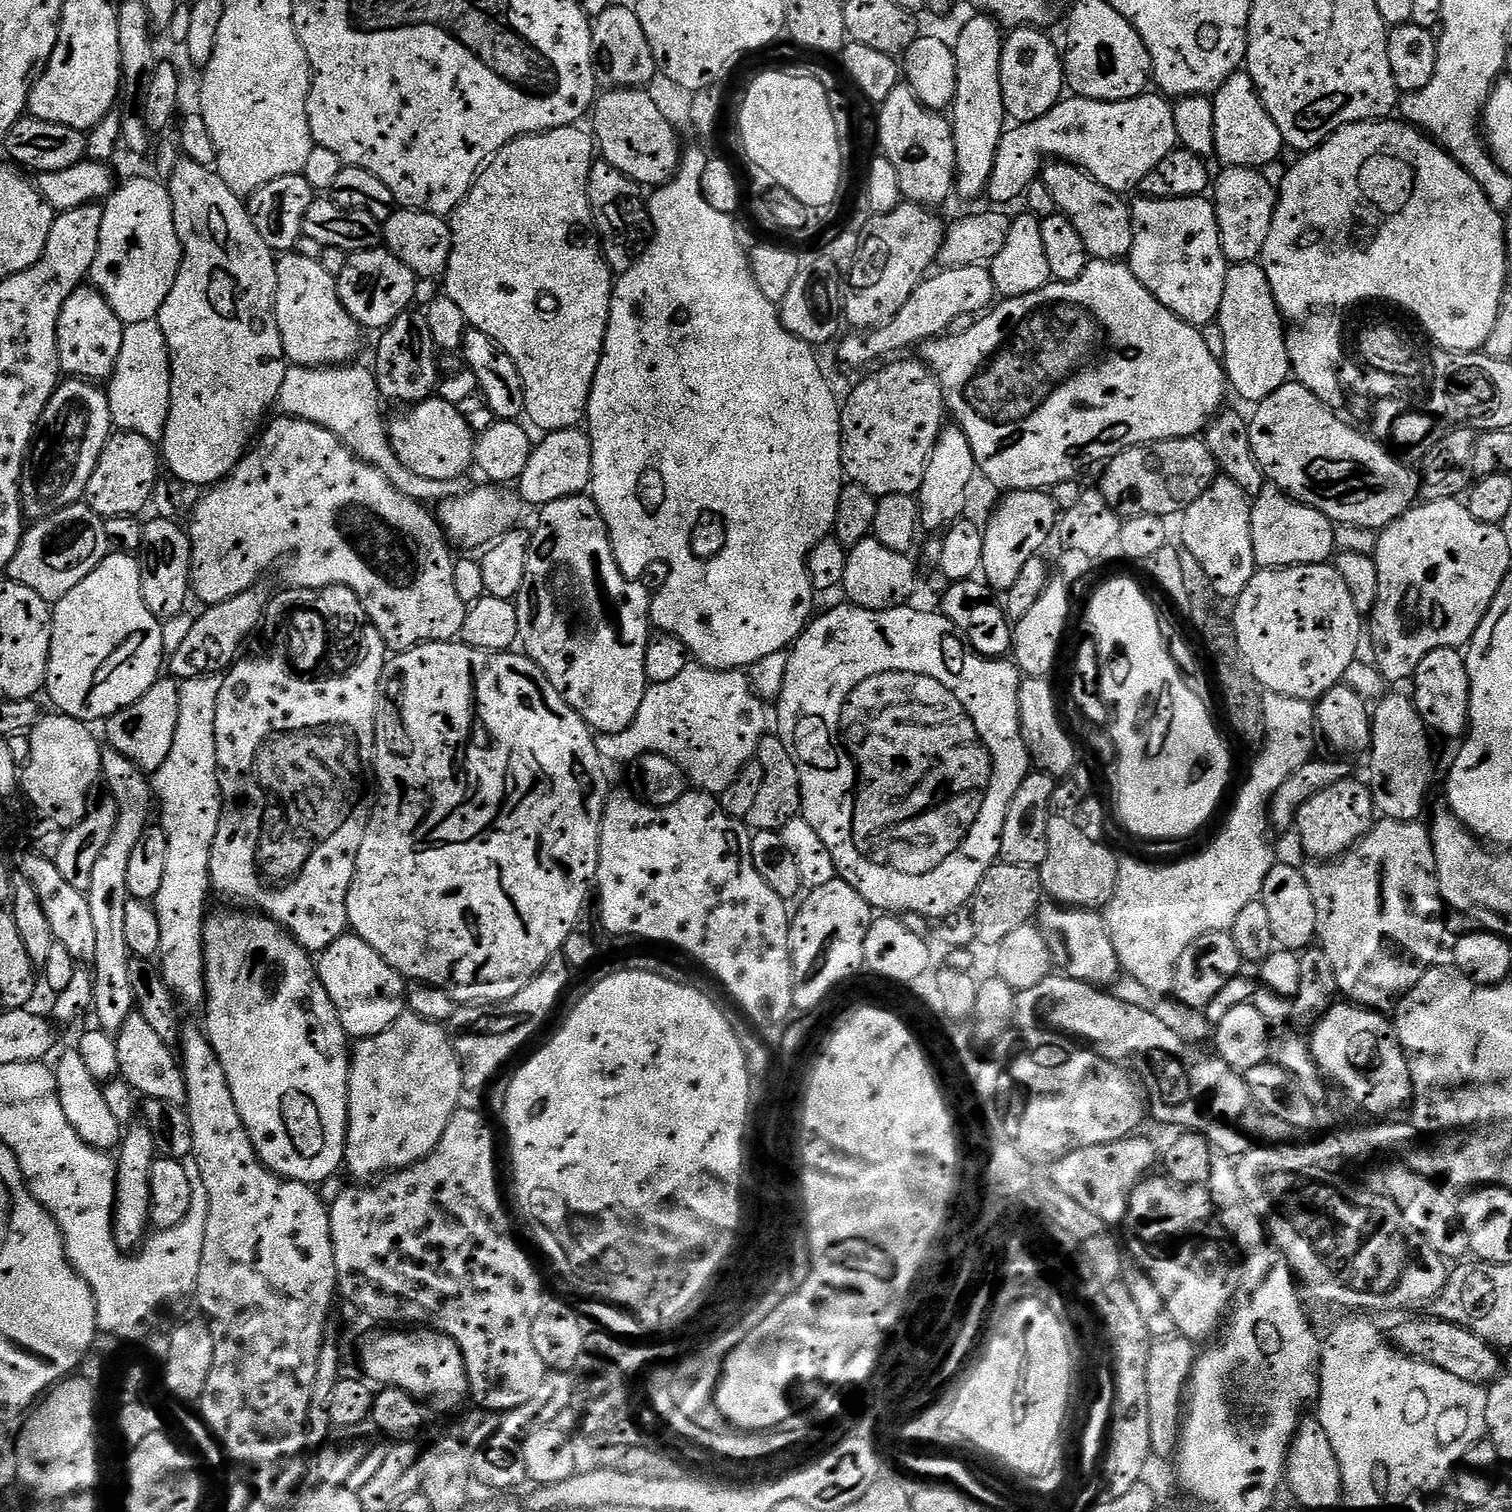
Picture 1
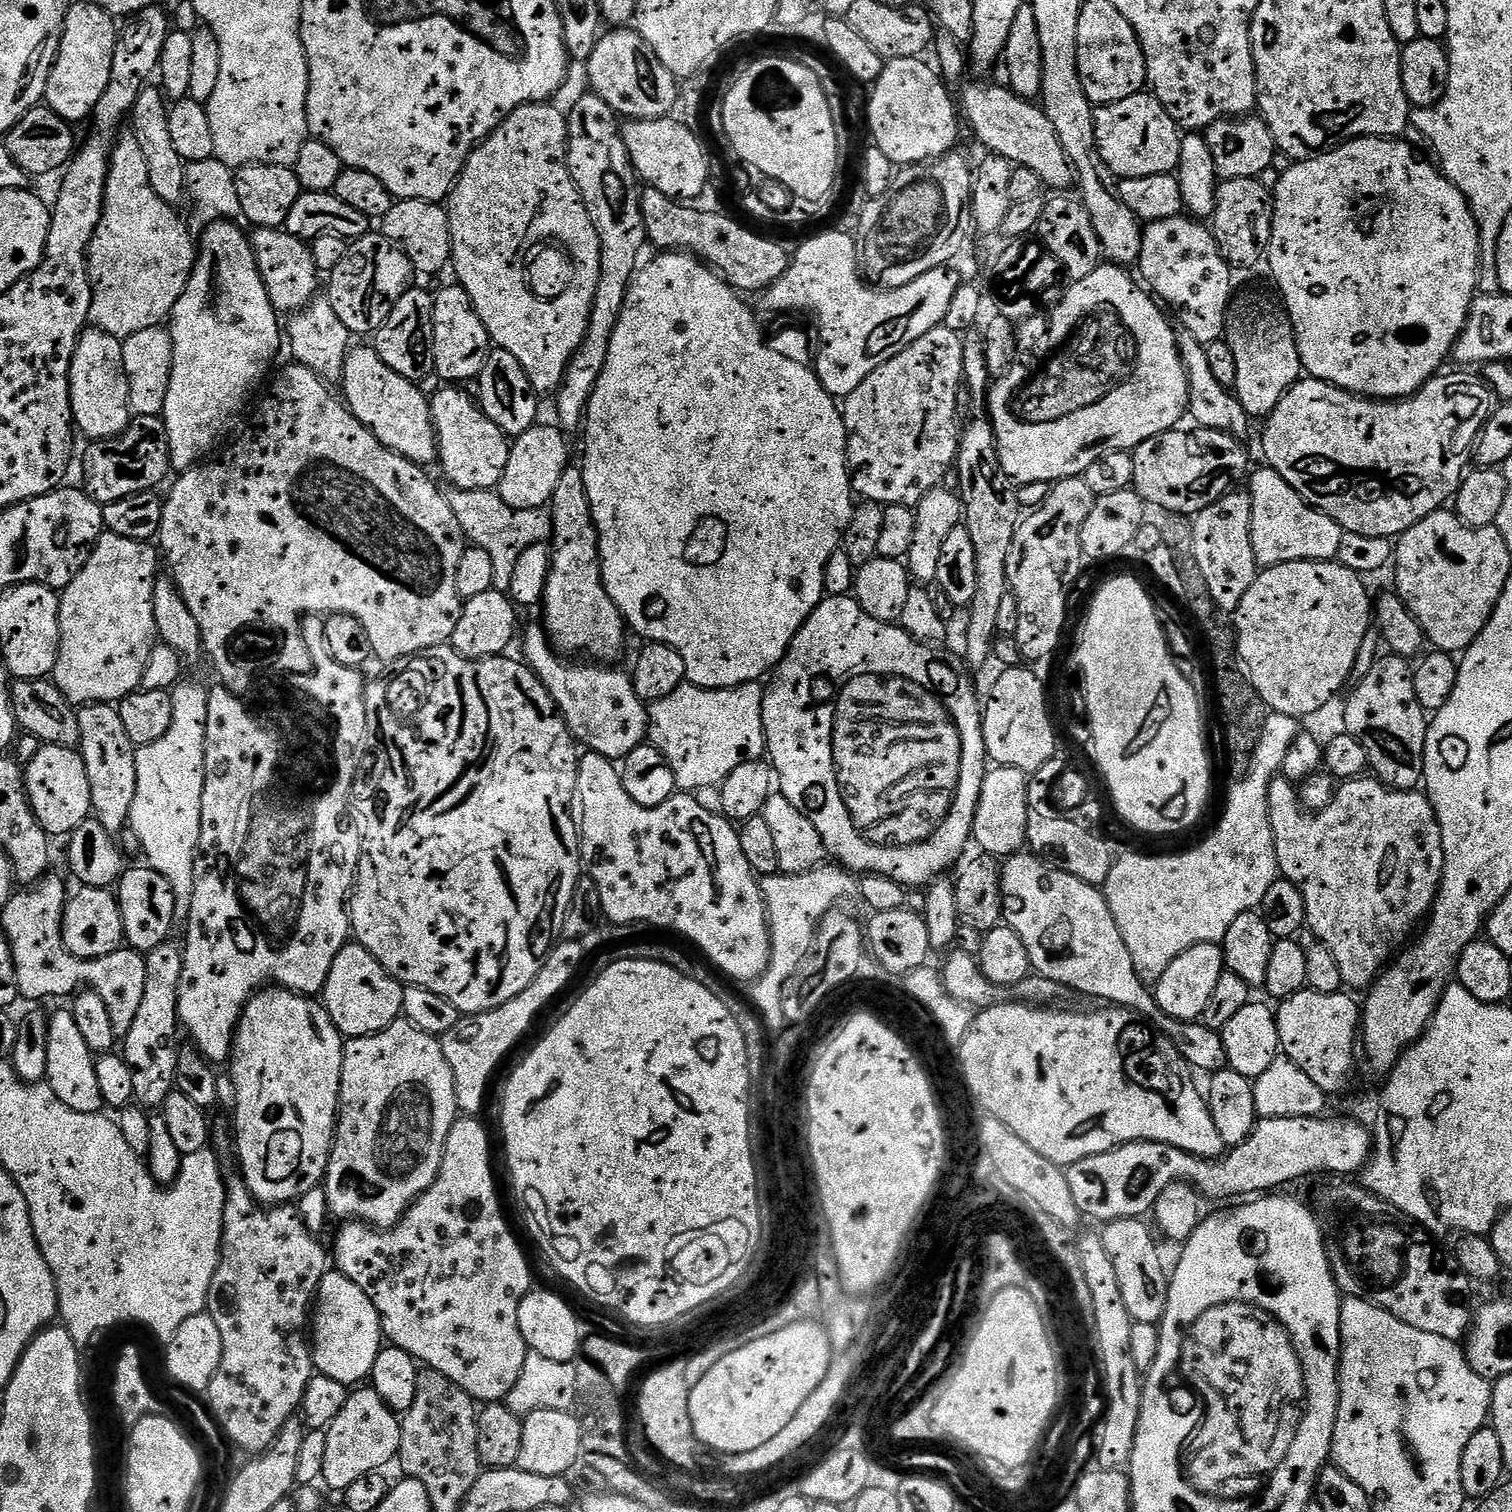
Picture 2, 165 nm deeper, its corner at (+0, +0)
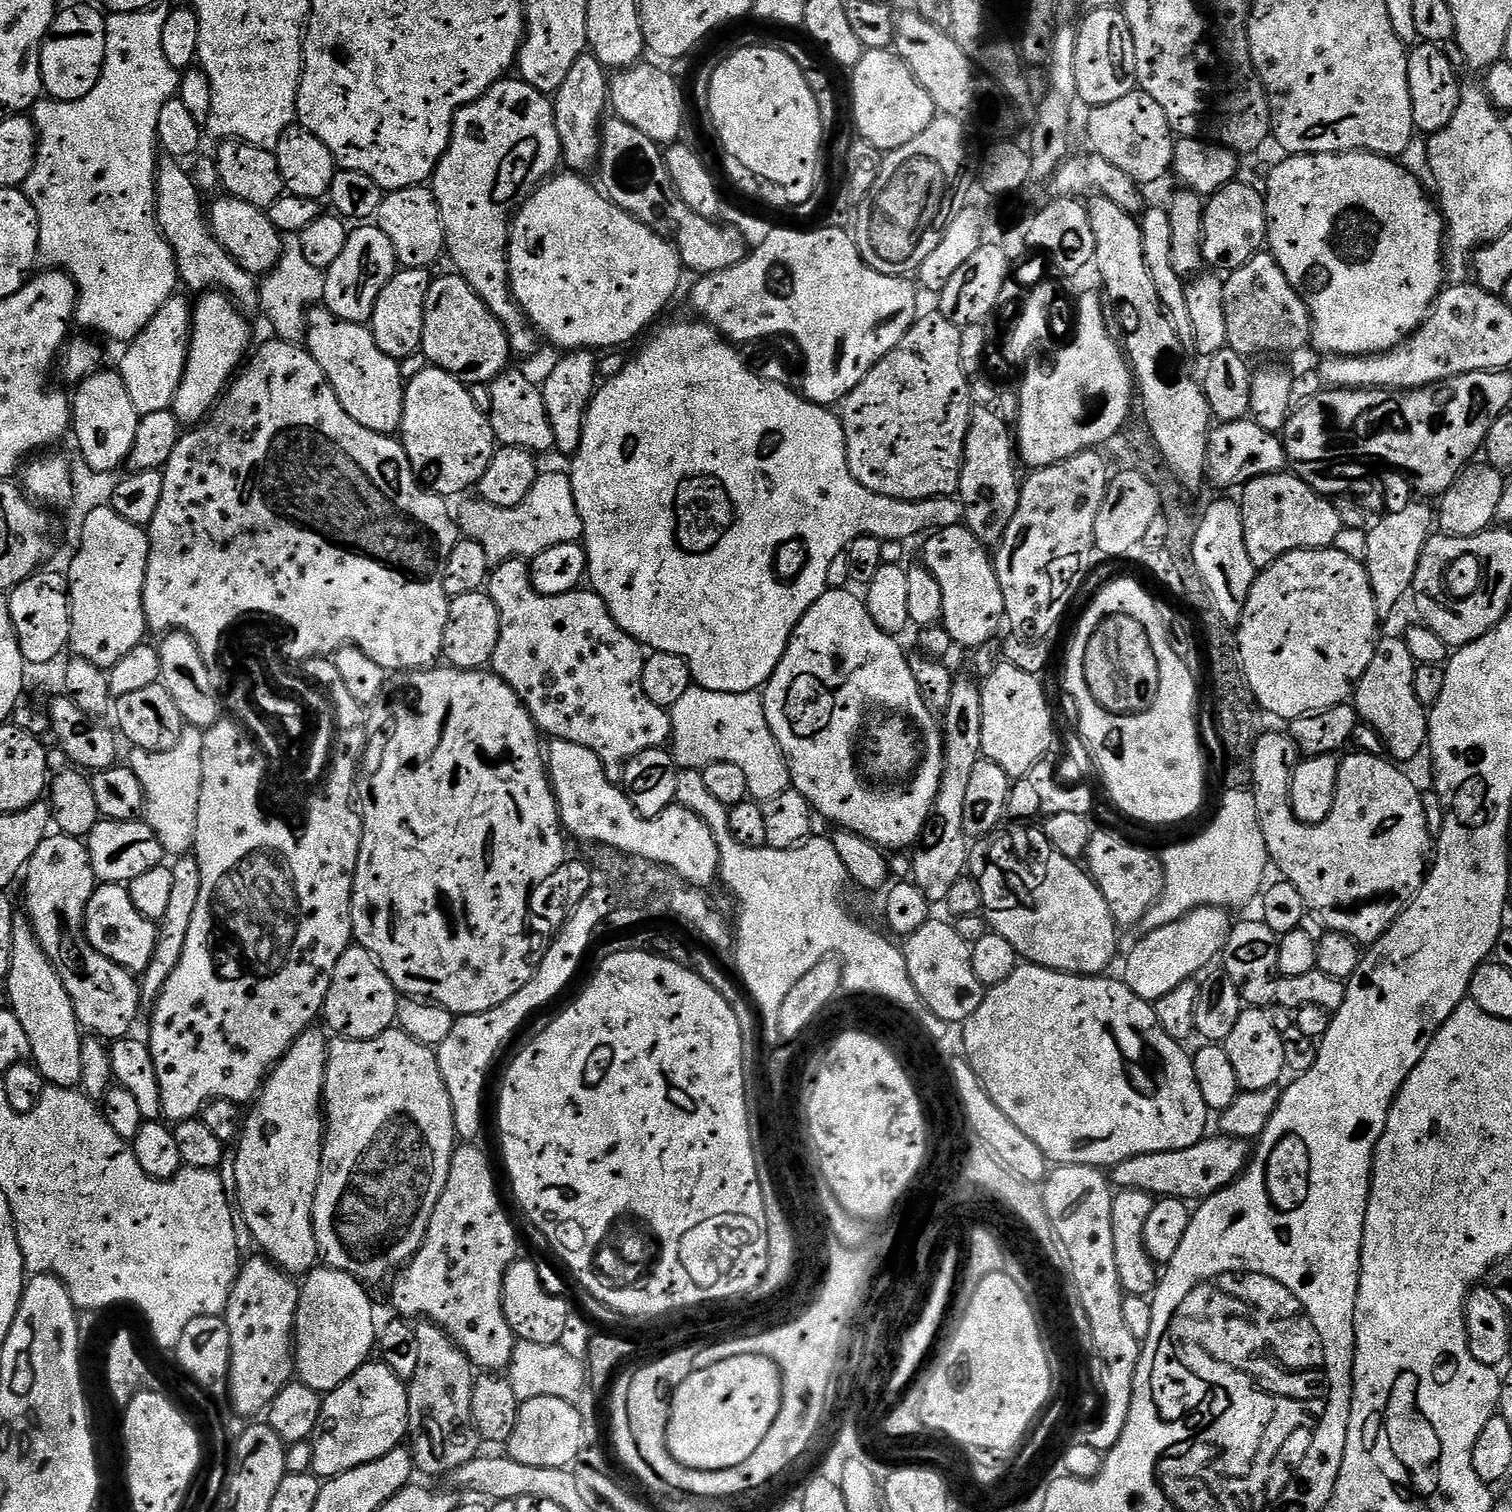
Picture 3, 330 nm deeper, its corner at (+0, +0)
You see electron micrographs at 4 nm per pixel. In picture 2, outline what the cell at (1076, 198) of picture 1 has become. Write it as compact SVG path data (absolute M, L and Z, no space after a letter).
M972 84L958 96L958 108L963 119L972 127L972 132L988 147L989 153L998 155L1009 164L1034 170L1045 189L1068 190L1073 187L1074 173L1072 164L1050 126L1043 107L1039 103L1024 100L1014 95L1011 88L996 84Z

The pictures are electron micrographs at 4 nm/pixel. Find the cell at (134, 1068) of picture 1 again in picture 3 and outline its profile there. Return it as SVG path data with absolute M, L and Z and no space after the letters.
M63 834L45 836L30 858L23 884L28 894L27 911L30 913L34 934L40 938L42 950L46 950L50 962L58 970L62 986L66 986L66 994L70 994L70 1002L74 1006L76 1021L80 1023L81 1029L99 1036L105 1042L125 1039L131 1033L128 1031L135 1026L136 1015L142 1009L140 984L133 973L118 966L110 958L98 954L98 950L90 946L84 933L86 906L98 886L98 873L92 868L92 856L88 852L87 843L83 839Z

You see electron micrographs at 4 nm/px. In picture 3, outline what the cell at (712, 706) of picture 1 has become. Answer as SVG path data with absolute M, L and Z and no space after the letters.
M693 686L690 690L686 690L686 694L682 694L682 698L678 698L678 702L674 702L670 715L672 717L670 751L681 769L703 770L714 762L730 762L746 773L748 795L756 802L778 798L783 792L792 788L792 775L788 763L782 754L782 746L778 746L778 738L774 738L774 730L770 730L770 722L766 722L764 698L759 691L715 692Z

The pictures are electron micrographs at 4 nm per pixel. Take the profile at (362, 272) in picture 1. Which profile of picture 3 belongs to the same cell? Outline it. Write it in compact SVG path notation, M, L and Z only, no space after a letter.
M368 222L349 231L342 254L324 272L323 307L346 322L367 325L372 319L378 296L398 271L396 251L382 229Z

